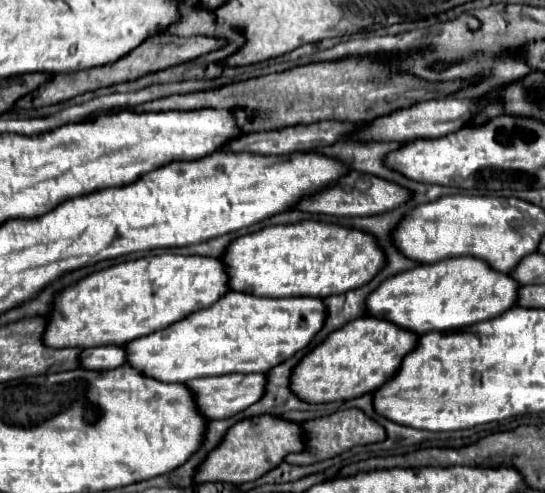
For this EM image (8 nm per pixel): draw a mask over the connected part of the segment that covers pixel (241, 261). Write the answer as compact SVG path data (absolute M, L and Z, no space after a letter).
M301 221L295 225L275 225L275 227L265 227L261 231L249 233L245 237L235 239L235 243L227 247L223 261L225 265L229 265L229 281L233 291L245 291L259 297L307 295L307 297L321 297L321 299L367 285L387 263L385 253L379 247L375 235L355 227L343 227L343 225L325 223L325 221Z

